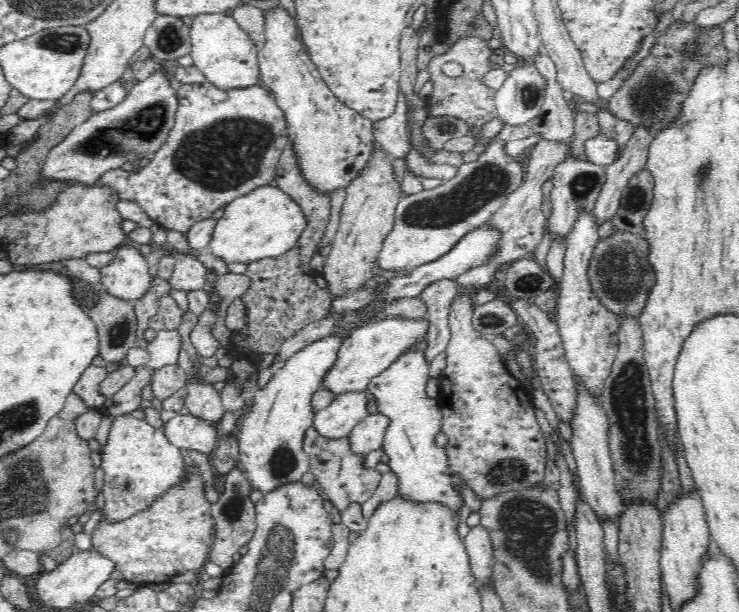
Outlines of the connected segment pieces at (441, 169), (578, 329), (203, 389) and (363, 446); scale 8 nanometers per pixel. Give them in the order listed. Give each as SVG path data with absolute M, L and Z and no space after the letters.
M409 123L406 124L406 133L408 134L408 148L406 151L406 167L405 169L414 176L414 178L430 178L440 180L450 180L452 176L456 176L456 170L458 166L452 166L451 164L440 164L432 161L432 159L426 157L424 153L420 153L414 145L412 140L409 140L411 132L409 130Z
M590 212L583 213L567 237L560 298L558 298L557 306L557 328L563 344L563 354L572 372L586 383L586 387L594 395L601 398L603 387L601 384L610 374L614 355L618 350L618 339L616 339L618 319L616 313L596 297L588 278L593 252L600 240L598 229Z
M197 378L187 383L187 396L184 398L183 408L185 414L212 423L219 421L224 414L219 392L212 384L202 384Z
M368 413L347 434L347 448L355 456L366 456L381 448L387 418L381 414Z

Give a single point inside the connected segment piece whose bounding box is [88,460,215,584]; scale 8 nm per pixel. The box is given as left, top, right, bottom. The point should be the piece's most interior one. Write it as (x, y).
(174, 533)

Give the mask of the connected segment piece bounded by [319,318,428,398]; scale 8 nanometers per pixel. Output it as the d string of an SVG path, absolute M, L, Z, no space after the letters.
M384 318L384 320L361 325L351 330L335 350L335 357L331 365L325 370L319 382L319 388L333 394L334 398L340 394L363 392L374 375L393 361L404 349L426 341L428 320L404 320L403 318Z

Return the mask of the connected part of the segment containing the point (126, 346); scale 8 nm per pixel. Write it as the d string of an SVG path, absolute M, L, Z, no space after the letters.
M105 292L87 317L96 328L98 363L118 362L137 343L137 319L132 302L117 300Z

